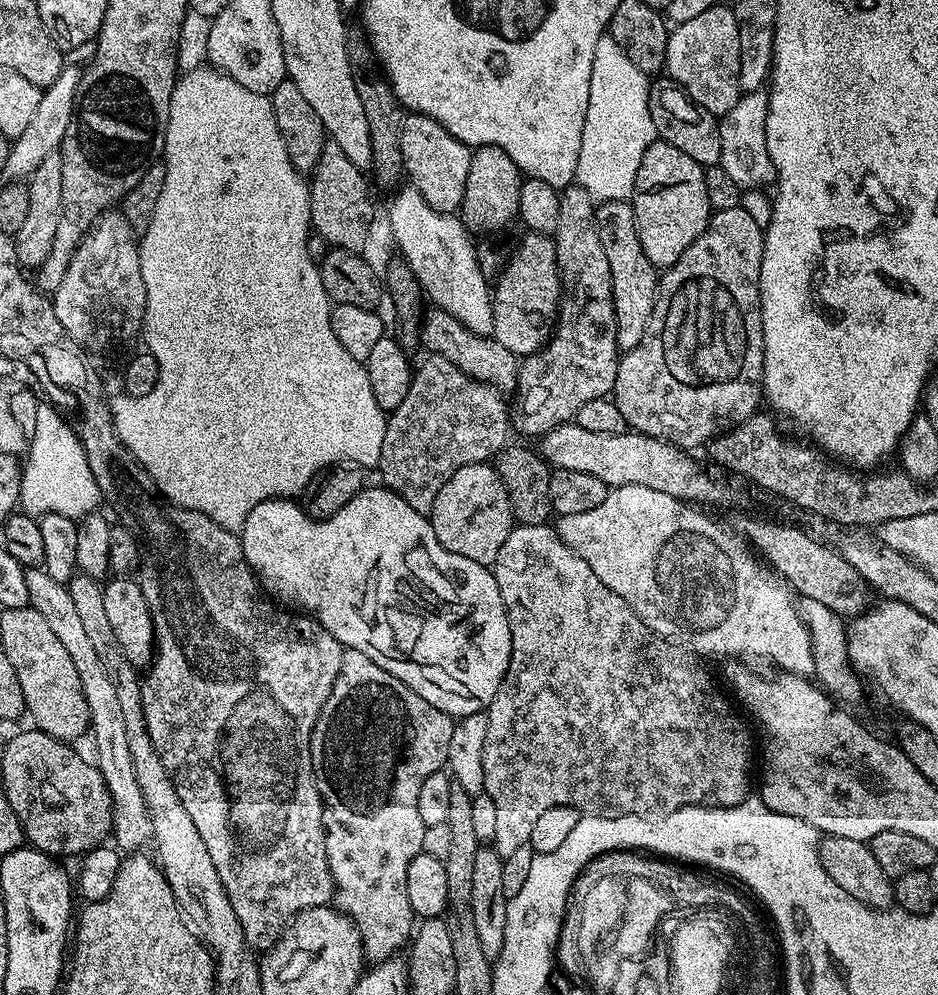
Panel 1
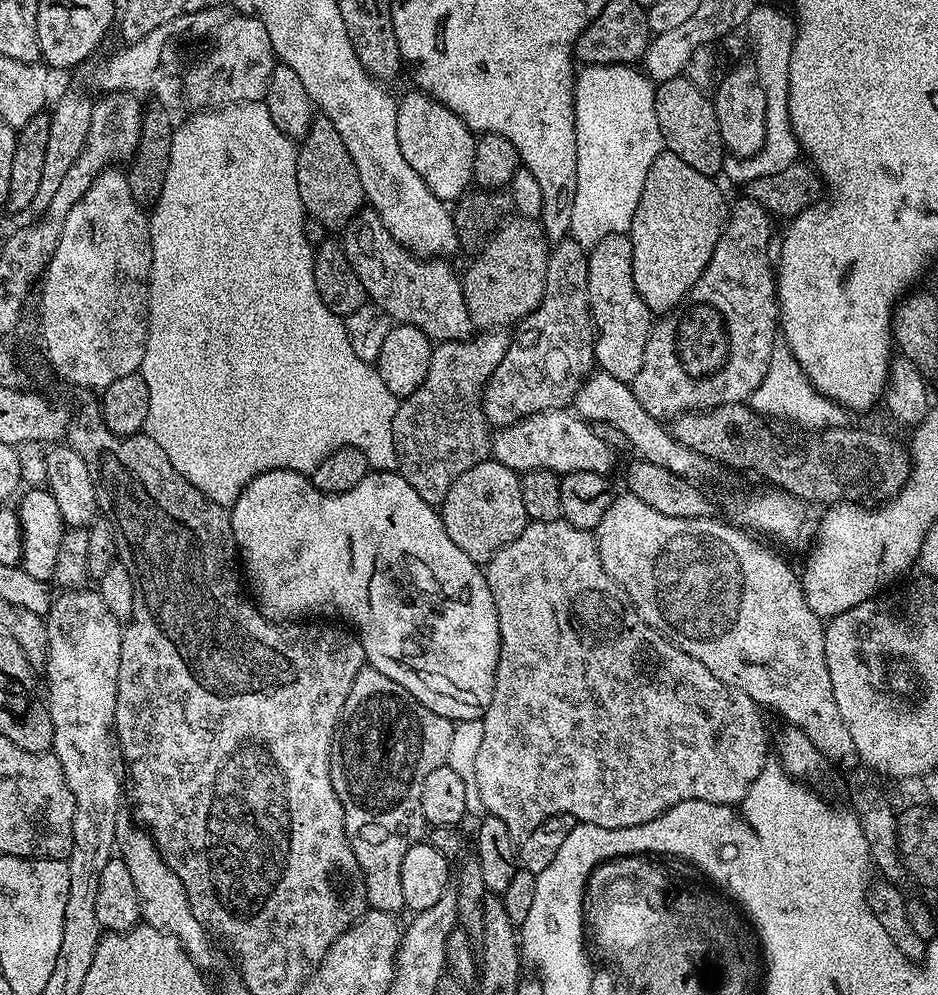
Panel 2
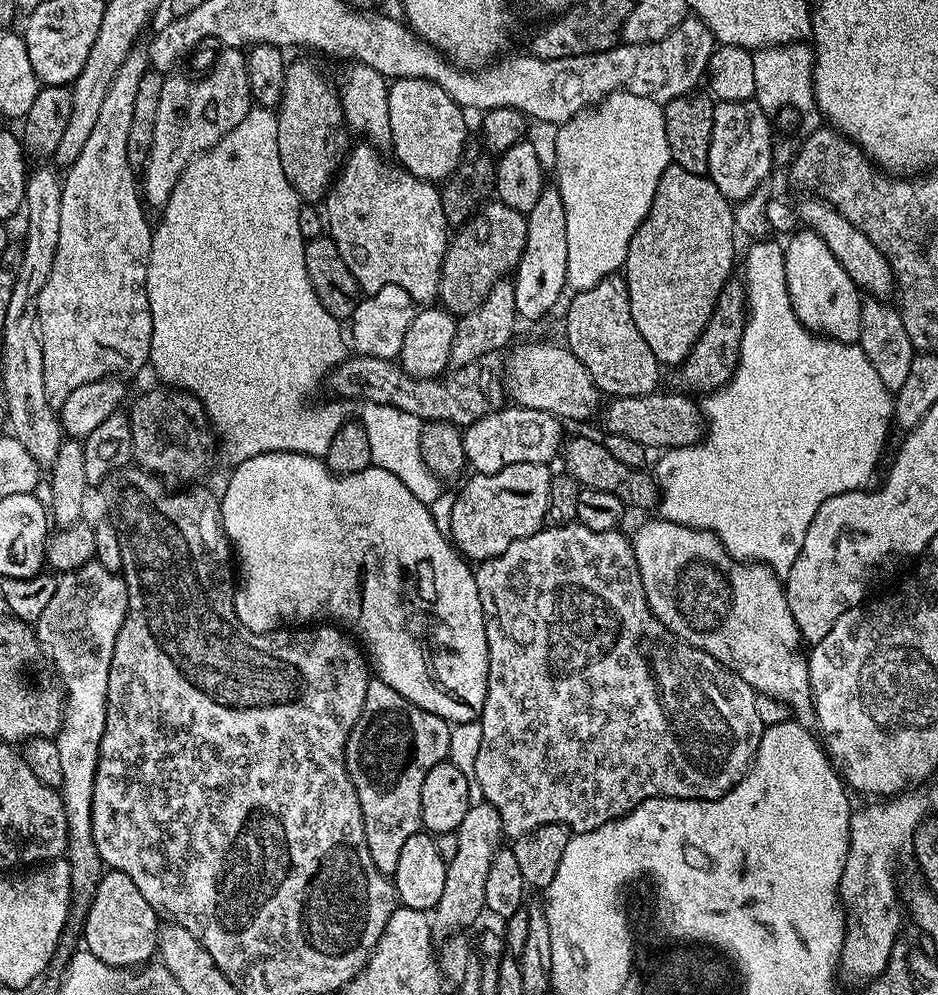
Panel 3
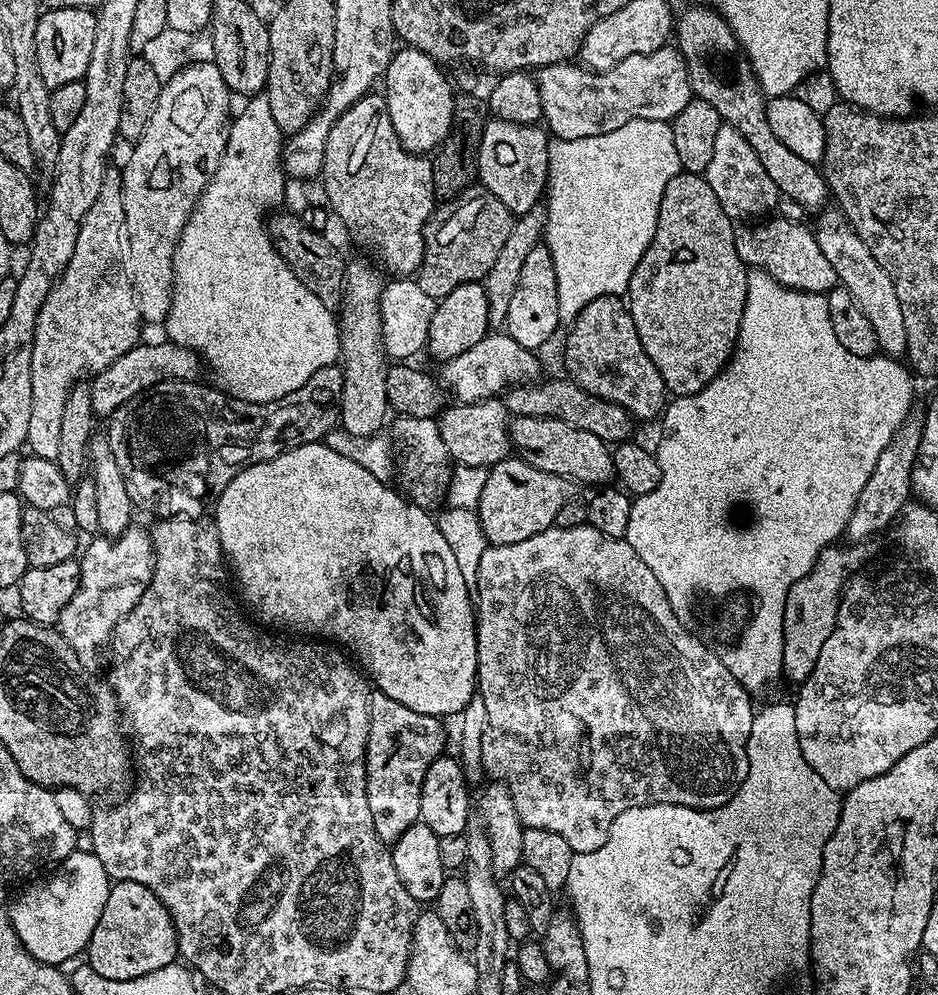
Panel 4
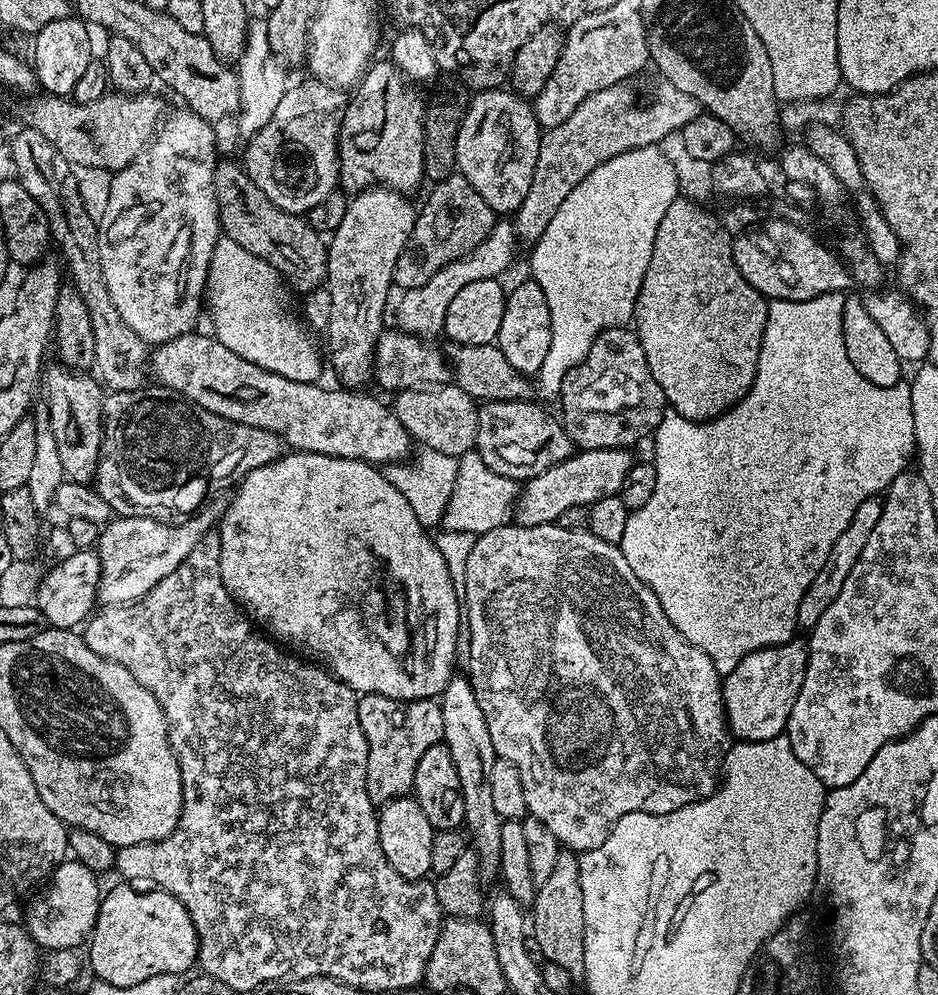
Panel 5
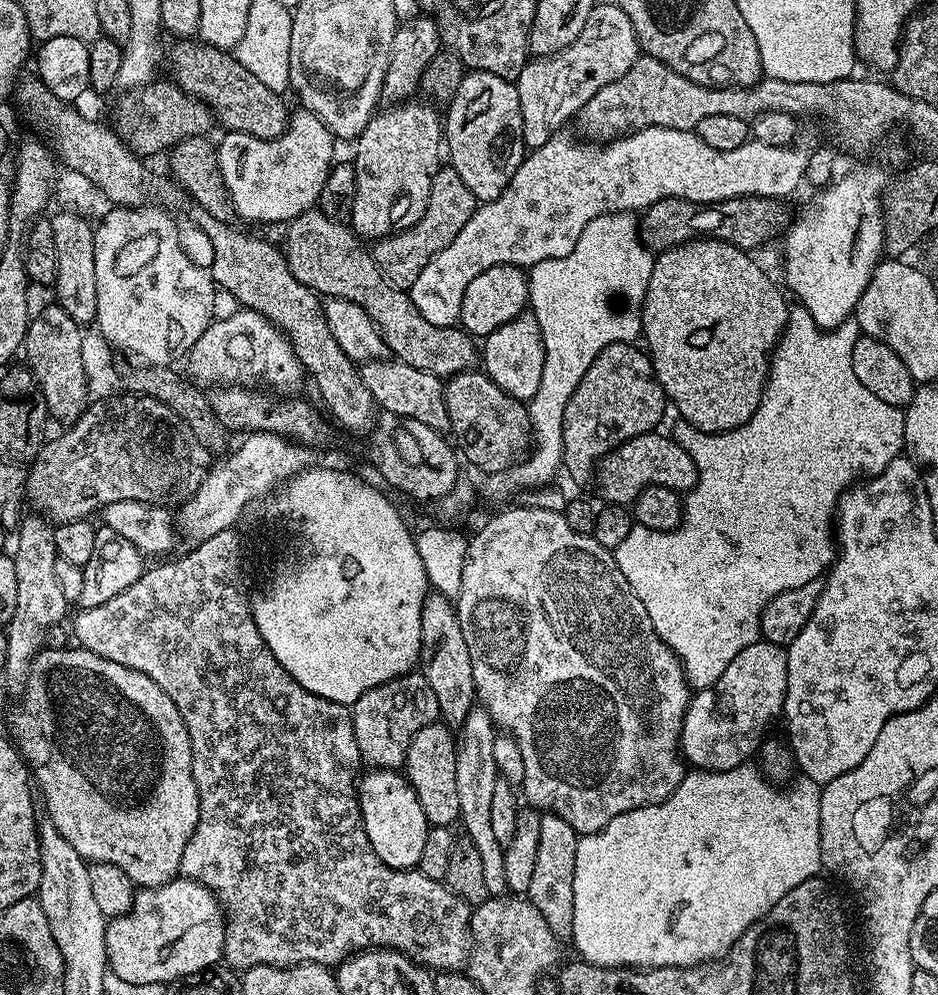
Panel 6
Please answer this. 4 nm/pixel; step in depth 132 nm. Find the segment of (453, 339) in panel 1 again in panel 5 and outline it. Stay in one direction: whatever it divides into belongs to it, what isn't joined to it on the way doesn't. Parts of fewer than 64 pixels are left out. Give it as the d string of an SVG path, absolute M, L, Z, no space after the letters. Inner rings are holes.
M384 58L384 60L377 59L375 63L371 65L365 71L364 75L360 77L358 83L355 85L354 92L357 92L357 96L352 101L347 101L346 107L343 109L340 118L340 179L338 181L339 187L343 189L345 193L355 194L362 192L366 188L373 186L383 186L385 188L394 188L398 192L405 194L412 194L412 191L419 186L420 183L425 183L426 177L424 175L424 106L426 103L425 97L419 96L416 93L417 85L409 82L404 73L392 63L391 59Z

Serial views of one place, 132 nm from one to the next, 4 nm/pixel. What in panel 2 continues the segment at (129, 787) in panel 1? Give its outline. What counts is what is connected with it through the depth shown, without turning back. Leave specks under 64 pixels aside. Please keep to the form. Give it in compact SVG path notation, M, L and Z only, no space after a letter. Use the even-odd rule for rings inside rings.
M117 827L116 839L119 859L126 862L126 870L130 870L130 878L134 878L134 890L138 890L143 923L178 938L178 942L182 942L186 954L197 968L207 970L212 964L212 944L208 941L209 929L196 915L188 888L182 886L178 874L174 874L174 870L170 870L168 863L160 857L160 851L152 843L151 836L139 827L136 828Z

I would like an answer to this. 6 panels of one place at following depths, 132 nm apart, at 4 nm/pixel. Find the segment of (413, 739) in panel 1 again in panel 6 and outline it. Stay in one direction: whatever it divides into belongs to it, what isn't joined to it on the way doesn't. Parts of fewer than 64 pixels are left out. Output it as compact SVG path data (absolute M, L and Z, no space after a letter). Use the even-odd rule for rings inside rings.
M416 670L405 671L390 682L374 686L350 706L354 738L358 742L361 761L372 770L396 770L408 753L410 742L422 726L437 723L440 716L438 698L430 690L430 682Z

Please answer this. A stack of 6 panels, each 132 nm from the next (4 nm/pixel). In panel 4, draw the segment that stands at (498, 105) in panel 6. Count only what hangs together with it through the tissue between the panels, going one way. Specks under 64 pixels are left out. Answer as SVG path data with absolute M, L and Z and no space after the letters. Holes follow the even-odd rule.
M492 118L485 123L484 133L480 139L480 149L476 155L476 174L479 183L484 183L483 191L489 196L493 196L498 202L502 202L502 206L506 206L506 210L512 212L513 217L526 214L526 210L530 210L534 205L541 203L542 197L545 195L548 186L548 142L550 136L543 127L534 124L515 124L514 122L502 122L501 120Z

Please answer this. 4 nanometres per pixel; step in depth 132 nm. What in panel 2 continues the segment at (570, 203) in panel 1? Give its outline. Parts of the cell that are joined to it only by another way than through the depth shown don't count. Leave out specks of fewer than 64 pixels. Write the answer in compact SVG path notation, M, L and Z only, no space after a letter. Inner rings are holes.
M565 238L549 251L542 302L525 320L520 321L515 332L509 339L506 358L498 362L484 387L484 413L489 425L496 430L510 426L524 416L571 405L576 391L597 367L596 333L588 301L588 252L585 245Z

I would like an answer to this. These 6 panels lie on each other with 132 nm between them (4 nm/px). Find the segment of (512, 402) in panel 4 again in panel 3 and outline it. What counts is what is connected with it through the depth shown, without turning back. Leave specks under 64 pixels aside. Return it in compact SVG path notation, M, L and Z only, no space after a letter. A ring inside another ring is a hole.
M657 390L645 396L617 396L609 399L602 412L605 429L614 434L622 434L622 438L634 438L634 442L646 450L667 450L698 444L702 439L701 405L683 396L688 394L680 392Z

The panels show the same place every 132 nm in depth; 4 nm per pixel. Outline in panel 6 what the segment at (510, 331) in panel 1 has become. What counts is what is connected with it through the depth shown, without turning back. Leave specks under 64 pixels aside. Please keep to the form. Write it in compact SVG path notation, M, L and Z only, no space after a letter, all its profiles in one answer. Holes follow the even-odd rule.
M441 166L432 176L430 198L422 218L418 218L412 228L395 232L394 235L386 236L371 245L372 259L376 261L378 270L395 288L412 289L414 278L422 274L422 266L426 266L426 262L430 262L430 258L434 258L438 250L446 250L446 246L450 246L450 242L458 238L458 230L462 230L466 222L470 222L477 207L476 196L470 194L466 182L458 178L458 170Z

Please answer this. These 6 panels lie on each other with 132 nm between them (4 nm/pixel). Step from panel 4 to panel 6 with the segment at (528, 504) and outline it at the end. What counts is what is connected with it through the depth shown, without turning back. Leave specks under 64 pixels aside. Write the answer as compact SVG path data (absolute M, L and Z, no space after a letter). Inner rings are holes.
M653 430L646 434L638 434L626 442L622 442L612 452L607 452L594 469L594 485L600 496L608 504L631 505L633 500L646 486L666 486L681 494L691 493L699 478L698 470L682 450L682 446L671 435Z

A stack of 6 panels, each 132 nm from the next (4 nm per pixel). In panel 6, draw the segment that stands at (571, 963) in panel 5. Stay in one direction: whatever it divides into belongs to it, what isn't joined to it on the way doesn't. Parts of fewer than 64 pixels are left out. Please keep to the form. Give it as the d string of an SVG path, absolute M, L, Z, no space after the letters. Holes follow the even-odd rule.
M553 812L543 813L541 833L538 838L538 855L534 861L534 875L526 893L527 899L546 918L546 926L561 938L572 935L574 926L574 854L578 834L570 822L558 818Z

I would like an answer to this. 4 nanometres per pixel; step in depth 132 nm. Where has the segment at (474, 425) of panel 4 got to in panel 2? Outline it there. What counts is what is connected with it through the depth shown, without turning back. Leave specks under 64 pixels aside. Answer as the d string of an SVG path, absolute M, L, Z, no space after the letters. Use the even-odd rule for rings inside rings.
M553 410L524 416L493 435L490 452L499 464L521 474L545 468L557 474L593 472L608 476L618 460L617 453L606 446L598 434L594 434L592 424L580 419L572 410Z

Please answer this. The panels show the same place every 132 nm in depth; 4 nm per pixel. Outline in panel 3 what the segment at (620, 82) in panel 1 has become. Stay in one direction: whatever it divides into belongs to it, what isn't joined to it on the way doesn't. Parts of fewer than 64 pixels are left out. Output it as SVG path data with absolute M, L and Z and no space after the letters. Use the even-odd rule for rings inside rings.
M612 92L599 104L584 109L572 120L559 125L556 132L556 180L554 186L559 190L562 198L562 206L566 206L566 258L568 259L568 288L573 293L590 290L602 278L619 273L624 267L624 259L630 246L630 238L638 230L638 226L646 218L650 206L654 202L654 190L658 190L658 178L668 169L670 157L668 155L668 139L666 138L666 118L661 104L650 98L642 98L638 94L629 92Z

